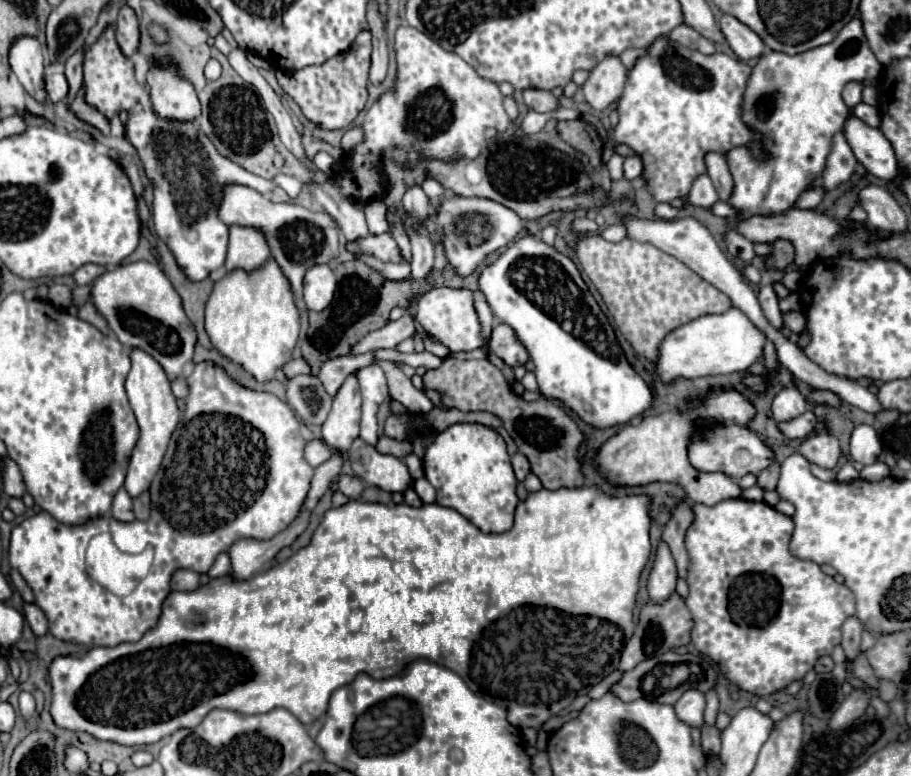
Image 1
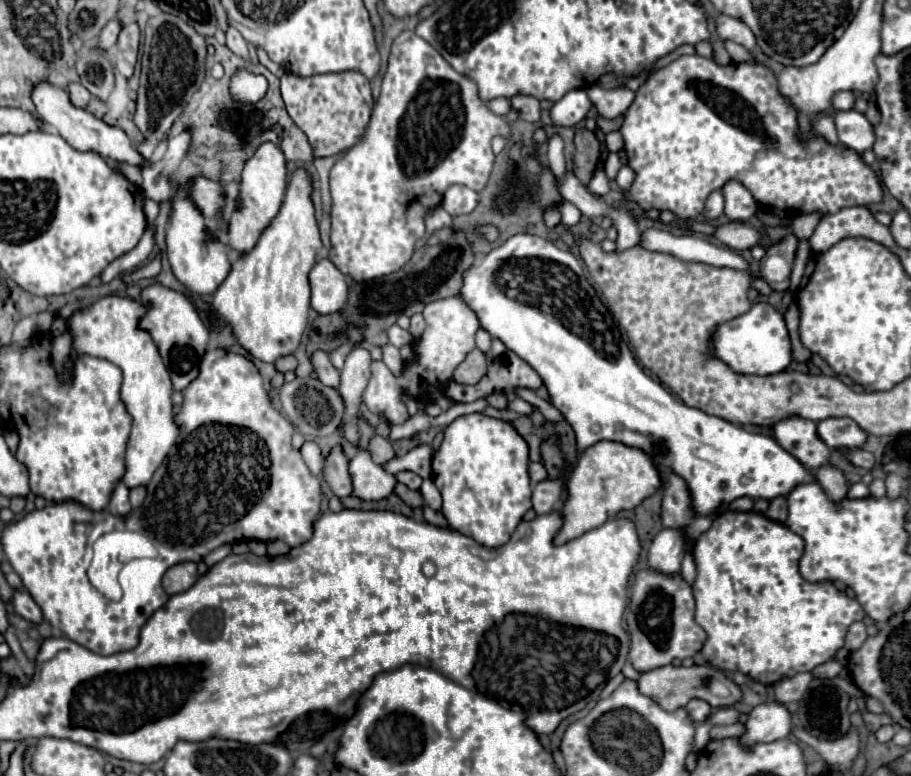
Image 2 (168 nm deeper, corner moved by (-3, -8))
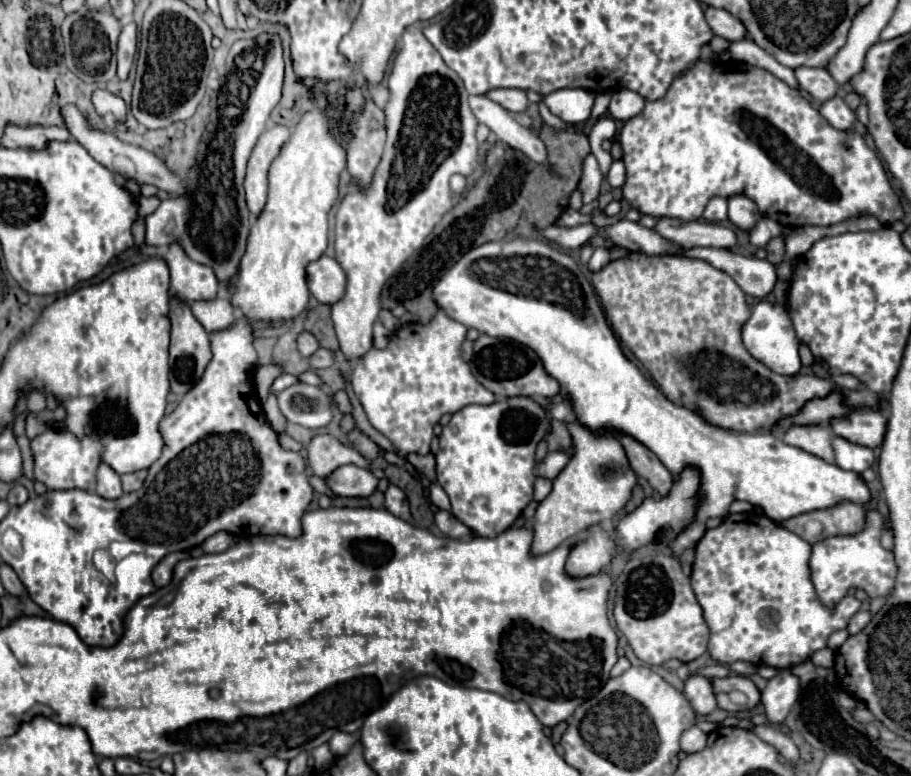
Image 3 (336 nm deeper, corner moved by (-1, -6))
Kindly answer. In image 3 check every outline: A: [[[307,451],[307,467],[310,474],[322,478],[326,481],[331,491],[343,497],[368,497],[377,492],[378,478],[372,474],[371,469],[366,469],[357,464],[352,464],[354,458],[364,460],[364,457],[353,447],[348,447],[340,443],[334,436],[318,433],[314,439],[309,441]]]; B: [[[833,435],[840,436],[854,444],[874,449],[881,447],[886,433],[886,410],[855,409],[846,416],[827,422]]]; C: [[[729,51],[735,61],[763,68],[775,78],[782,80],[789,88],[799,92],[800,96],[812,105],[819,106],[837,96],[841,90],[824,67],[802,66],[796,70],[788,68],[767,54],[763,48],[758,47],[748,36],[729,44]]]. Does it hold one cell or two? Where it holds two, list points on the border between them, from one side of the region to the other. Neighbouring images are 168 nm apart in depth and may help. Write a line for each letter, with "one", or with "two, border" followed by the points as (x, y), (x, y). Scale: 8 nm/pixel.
A: two, border (351, 464), (341, 465), (326, 480)
B: one
C: two, border (794, 70), (797, 82), (809, 94), (815, 104)

